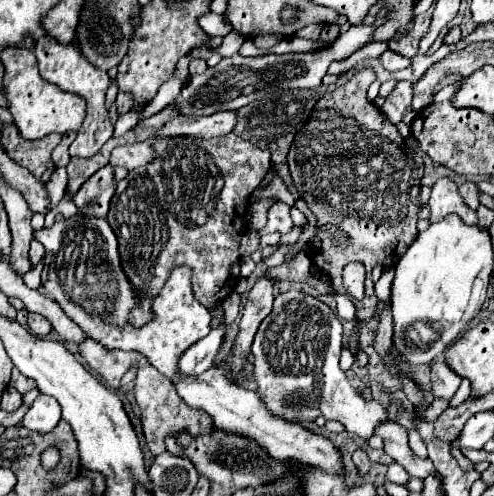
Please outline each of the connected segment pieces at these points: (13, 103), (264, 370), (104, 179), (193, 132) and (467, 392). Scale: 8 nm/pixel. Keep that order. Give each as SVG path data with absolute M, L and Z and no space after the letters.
M9 46L1 54L1 62L5 66L3 84L7 88L9 112L13 114L15 126L19 128L23 138L37 140L51 132L65 134L69 130L79 130L79 126L85 120L85 100L81 100L79 96L73 96L71 92L57 88L55 84L49 84L47 80L41 80L33 50Z
M289 290L275 298L271 314L261 322L257 336L253 340L251 352L255 356L253 362L253 380L257 382L257 394L261 400L265 400L265 406L273 416L281 416L289 422L315 422L319 416L327 420L339 420L347 432L357 434L359 438L369 440L373 434L373 428L387 420L385 408L375 400L365 400L347 380L345 372L339 366L339 354L341 354L341 320L333 314L333 310L323 304L315 296L307 296L301 290Z
M107 164L83 184L83 188L73 196L73 202L79 206L81 214L105 216L113 192L115 192L113 168Z
M215 112L211 116L177 116L163 126L161 136L197 136L197 138L221 138L231 134L237 124L235 112Z
M461 380L461 386L459 386L459 390L455 392L455 396L451 398L451 402L449 402L449 406L459 406L461 402L465 402L467 398L471 396L471 384L469 384L469 380Z

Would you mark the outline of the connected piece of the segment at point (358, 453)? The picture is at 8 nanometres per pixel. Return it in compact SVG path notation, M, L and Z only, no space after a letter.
M359 448L359 450L355 450L355 452L353 452L353 462L355 462L355 466L359 468L359 474L361 474L361 476L363 476L363 474L367 474L367 470L369 470L369 464L371 464L371 462L369 462L369 458L367 458L367 452L365 452L365 450L361 450L361 448Z

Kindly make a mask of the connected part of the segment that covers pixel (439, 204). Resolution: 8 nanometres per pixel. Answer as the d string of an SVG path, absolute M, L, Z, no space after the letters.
M443 178L433 184L429 208L431 208L431 216L429 216L431 222L439 222L447 214L455 212L461 216L461 220L465 220L465 224L477 224L475 212L463 202L459 194L459 186L451 178Z

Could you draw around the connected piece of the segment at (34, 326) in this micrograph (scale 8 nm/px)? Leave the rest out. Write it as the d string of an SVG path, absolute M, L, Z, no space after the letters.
M29 314L29 320L27 320L27 326L29 326L29 330L33 332L33 334L37 334L37 336L47 336L49 332L51 332L51 324L49 324L49 320L45 320L41 314Z

